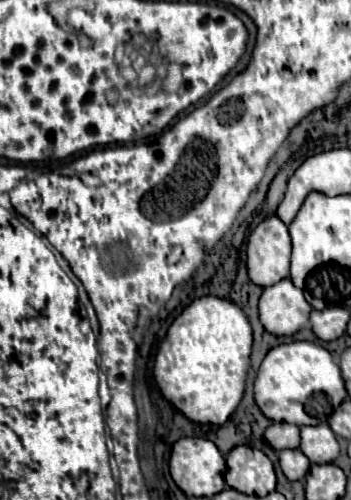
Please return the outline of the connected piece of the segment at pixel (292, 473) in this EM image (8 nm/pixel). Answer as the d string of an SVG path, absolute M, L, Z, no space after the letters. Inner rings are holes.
M285 449L279 453L279 463L281 463L281 469L285 473L287 479L291 481L301 481L307 477L309 473L309 459L299 451L299 449Z

